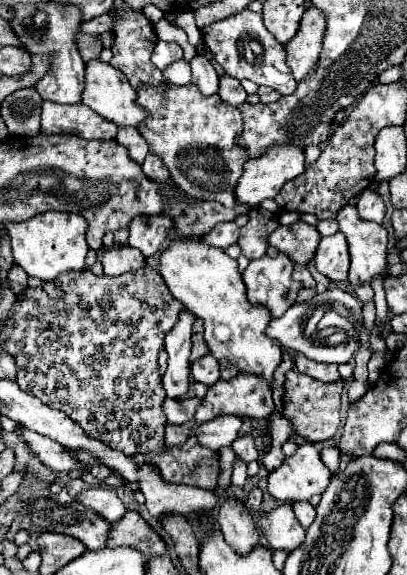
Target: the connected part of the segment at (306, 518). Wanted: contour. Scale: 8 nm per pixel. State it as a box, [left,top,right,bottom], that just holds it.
[294,501,316,529]

